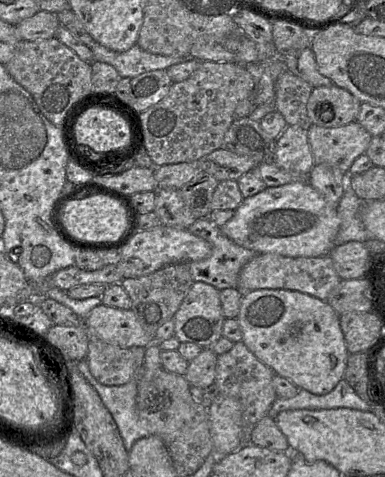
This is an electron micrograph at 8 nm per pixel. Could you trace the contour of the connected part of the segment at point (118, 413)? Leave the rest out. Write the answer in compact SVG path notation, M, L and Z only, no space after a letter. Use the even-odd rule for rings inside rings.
M130 347L130 349L136 361L136 377L123 385L103 385L90 372L86 359L73 362L83 377L98 392L103 404L111 413L127 452L137 440L150 435L150 432L141 424L136 404L139 375L146 348Z

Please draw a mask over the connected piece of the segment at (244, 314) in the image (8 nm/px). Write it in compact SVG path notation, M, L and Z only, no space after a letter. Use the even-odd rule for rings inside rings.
M259 289L243 293L237 320L242 342L276 375L290 380L299 389L314 395L326 395L343 379L349 357L339 316L327 301L311 295L285 289Z

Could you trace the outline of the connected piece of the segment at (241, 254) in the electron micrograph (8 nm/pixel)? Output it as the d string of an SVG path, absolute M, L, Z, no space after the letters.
M208 218L197 219L187 230L212 246L208 258L189 263L193 281L210 284L219 291L237 288L241 269L257 253L233 242Z

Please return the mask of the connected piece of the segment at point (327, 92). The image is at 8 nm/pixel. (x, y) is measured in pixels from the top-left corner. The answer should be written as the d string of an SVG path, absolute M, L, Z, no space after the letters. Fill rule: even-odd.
M336 85L312 89L307 102L308 123L325 128L341 127L356 121L361 102Z

